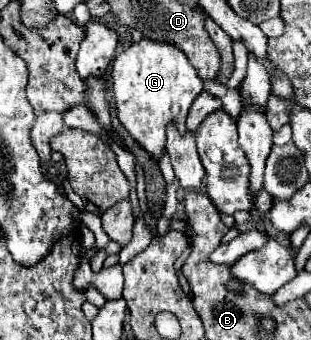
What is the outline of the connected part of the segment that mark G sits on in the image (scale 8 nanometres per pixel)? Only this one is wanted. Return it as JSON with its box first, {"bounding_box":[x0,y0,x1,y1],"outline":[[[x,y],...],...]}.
{"bounding_box":[111,38,203,164],"outline":[[[147,38],[131,44],[115,58],[111,80],[115,112],[121,126],[159,164],[165,152],[167,124],[175,122],[179,134],[187,132],[185,118],[193,100],[203,92],[203,82],[199,82],[195,68],[179,48],[165,42],[149,42]]]}

